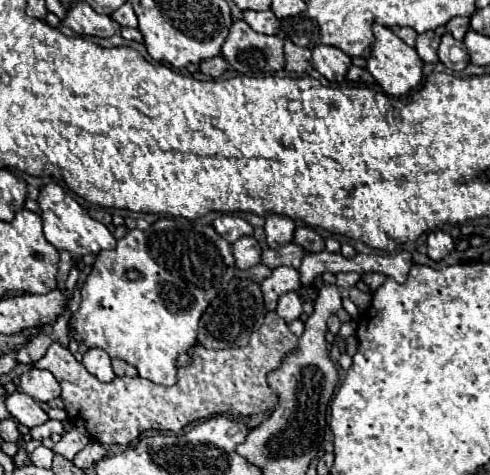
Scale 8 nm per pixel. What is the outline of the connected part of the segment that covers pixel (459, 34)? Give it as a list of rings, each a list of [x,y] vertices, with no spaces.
[[[466,16],[452,18],[452,20],[446,24],[446,30],[448,30],[456,40],[464,40],[466,32],[470,30],[470,20],[468,20]]]

